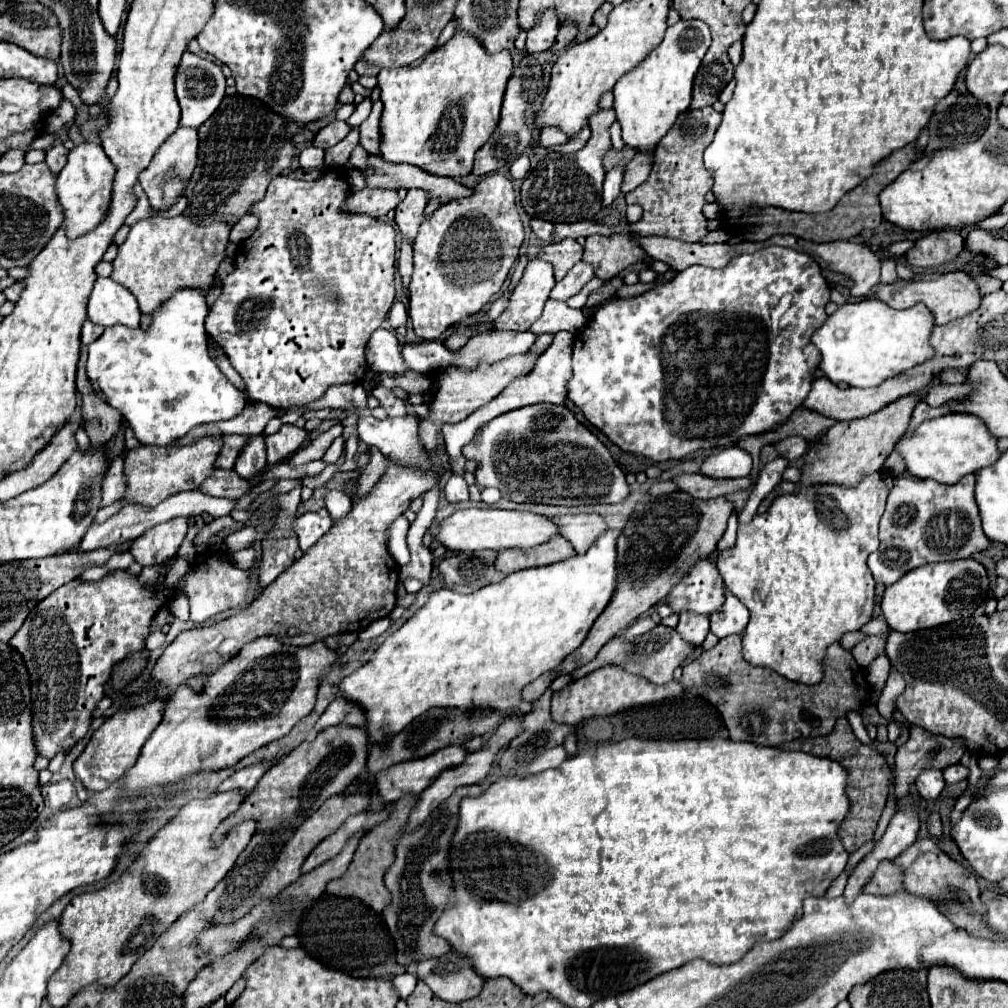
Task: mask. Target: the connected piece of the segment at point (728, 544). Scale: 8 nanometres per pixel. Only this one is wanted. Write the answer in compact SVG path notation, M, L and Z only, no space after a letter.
M733 512L728 519L726 531L718 542L717 548L719 551L723 551L728 548L732 548L736 542L738 528L738 515Z

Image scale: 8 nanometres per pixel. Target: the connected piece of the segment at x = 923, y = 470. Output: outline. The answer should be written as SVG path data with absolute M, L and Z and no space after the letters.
M946 414L926 420L914 432L902 434L896 442L896 450L904 458L908 474L922 480L930 478L942 484L956 484L968 472L974 474L980 468L990 466L998 456L996 438L992 438L984 430L984 422L980 422L980 418L972 418L972 414Z

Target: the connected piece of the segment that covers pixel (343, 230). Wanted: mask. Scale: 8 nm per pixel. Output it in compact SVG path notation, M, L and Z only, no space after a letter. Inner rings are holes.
M326 170L316 180L294 180L286 174L280 174L280 176L276 176L276 180L270 182L264 200L252 204L252 208L248 210L250 214L254 214L258 218L258 228L248 240L244 240L238 246L236 256L234 256L234 272L230 272L222 280L222 294L208 308L206 332L212 338L212 342L216 342L224 350L224 354L230 358L232 366L236 368L236 372L242 376L242 380L246 384L248 398L254 402L268 404L276 410L290 408L290 406L304 406L314 400L320 400L326 394L326 390L332 386L362 382L368 372L368 364L364 358L366 342L368 342L370 334L382 326L382 322L386 320L386 316L394 304L394 262L396 262L394 236L396 236L396 232L394 232L394 226L382 218L374 218L368 214L344 212L342 206L348 196L350 196L348 174L342 170Z

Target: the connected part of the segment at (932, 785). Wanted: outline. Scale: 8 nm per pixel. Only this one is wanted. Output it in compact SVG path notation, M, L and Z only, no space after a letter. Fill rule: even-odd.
M934 768L922 770L920 776L916 778L916 788L918 788L920 796L926 798L926 800L932 800L932 798L940 796L940 792L942 792L942 788L944 788L942 770L934 770Z

